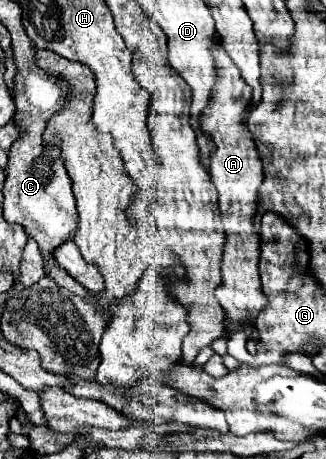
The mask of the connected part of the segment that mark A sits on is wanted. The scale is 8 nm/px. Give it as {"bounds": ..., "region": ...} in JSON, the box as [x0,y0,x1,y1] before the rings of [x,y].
{"bounds":[203,47,263,215],"region":[[[215,47],[217,83],[211,95],[209,107],[203,111],[203,131],[207,131],[217,149],[211,155],[211,181],[219,193],[218,204],[223,211],[233,211],[233,207],[247,207],[247,215],[257,213],[259,187],[263,183],[263,167],[255,149],[255,141],[245,125],[245,109],[251,101],[251,87],[243,83],[239,69],[227,57],[223,47]]]}

